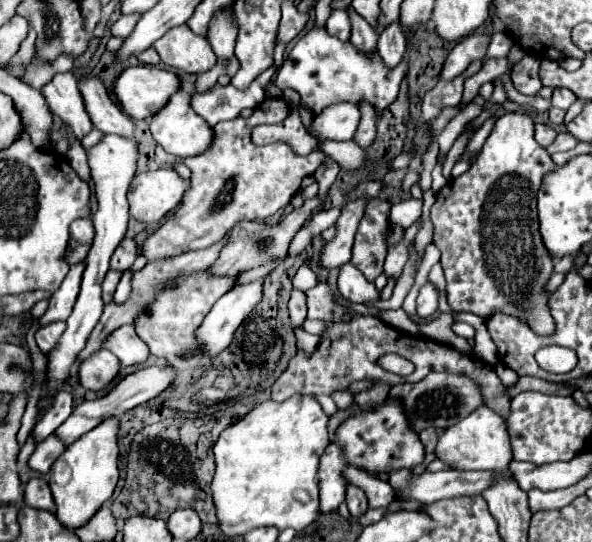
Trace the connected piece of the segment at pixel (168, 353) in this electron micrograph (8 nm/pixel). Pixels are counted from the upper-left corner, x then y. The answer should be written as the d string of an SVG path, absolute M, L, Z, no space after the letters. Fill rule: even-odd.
M201 270L195 272L187 278L179 278L177 284L169 284L157 300L147 308L145 314L141 314L135 320L135 330L143 342L147 342L151 354L173 360L179 358L187 348L195 346L195 330L207 316L207 310L223 296L229 292L235 284L235 278L225 278L225 276L211 276L209 272Z

